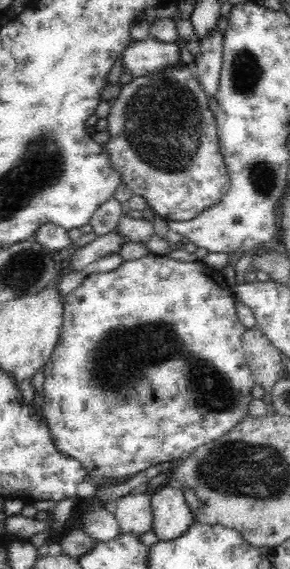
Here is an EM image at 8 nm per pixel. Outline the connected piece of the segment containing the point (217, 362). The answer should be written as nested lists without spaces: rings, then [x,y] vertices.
[[[147,254],[139,259],[124,260],[116,269],[107,272],[93,272],[86,275],[81,285],[64,295],[65,319],[61,335],[53,353],[43,367],[44,384],[42,413],[53,435],[53,444],[63,455],[69,455],[86,470],[89,476],[98,479],[131,478],[156,464],[185,460],[189,455],[207,443],[212,443],[233,430],[248,415],[248,407],[254,386],[253,374],[247,363],[242,335],[247,328],[239,322],[235,312],[235,298],[231,286],[221,270],[209,267],[203,261],[185,262],[167,258],[166,255]]]

